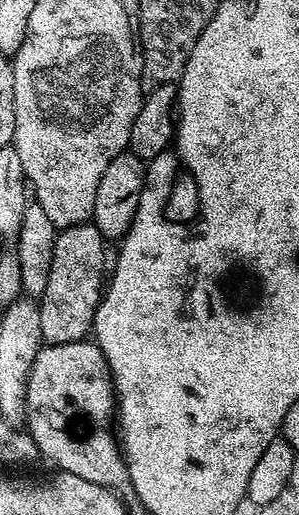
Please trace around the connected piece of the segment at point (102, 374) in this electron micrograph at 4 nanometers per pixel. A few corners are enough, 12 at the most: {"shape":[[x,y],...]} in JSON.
{"shape":[[98,343],[44,345],[25,427],[58,470],[129,483]]}

